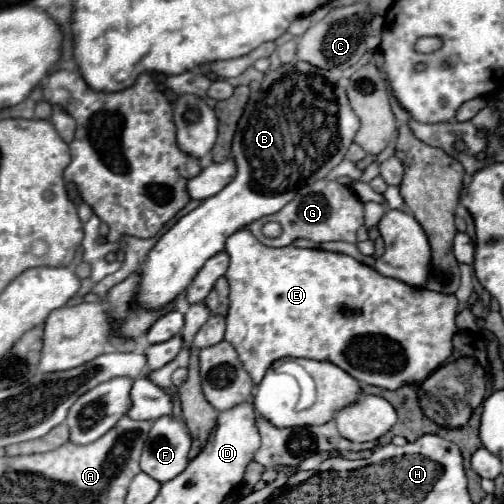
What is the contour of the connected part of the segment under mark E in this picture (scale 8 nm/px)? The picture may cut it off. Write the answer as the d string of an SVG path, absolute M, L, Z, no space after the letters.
M249 230L231 234L225 242L225 252L229 256L225 278L231 286L225 340L237 350L239 360L255 386L279 358L313 358L337 364L363 384L397 390L403 384L421 384L453 352L453 336L457 332L455 294L441 294L403 284L347 254L297 246L269 248Z

